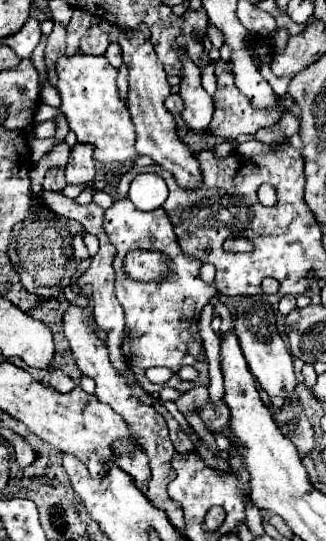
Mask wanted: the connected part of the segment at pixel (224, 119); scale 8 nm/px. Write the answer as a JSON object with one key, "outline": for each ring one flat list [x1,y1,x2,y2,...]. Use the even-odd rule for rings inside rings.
{"outline":[[218,59,214,63,214,67,216,67,214,71,216,71,218,89,214,93,214,117,212,117,210,125,206,127,206,133,208,135,224,137,228,141,234,141,242,133,254,135,262,127,272,127,282,117,282,113,278,109,256,109,256,107,252,107,250,101,246,101,246,95,240,93,238,87,234,85,234,73,232,73,232,63,230,61]]}

